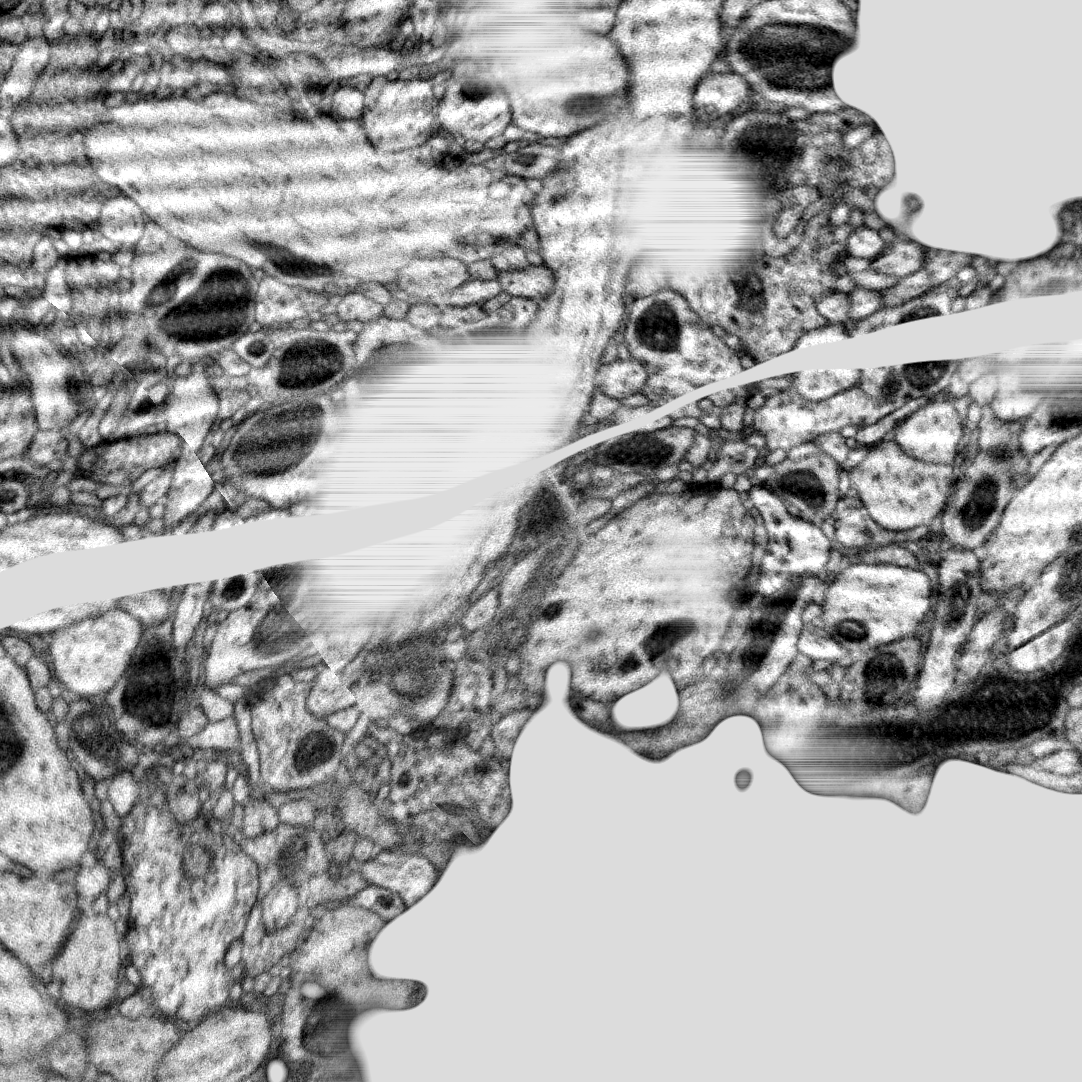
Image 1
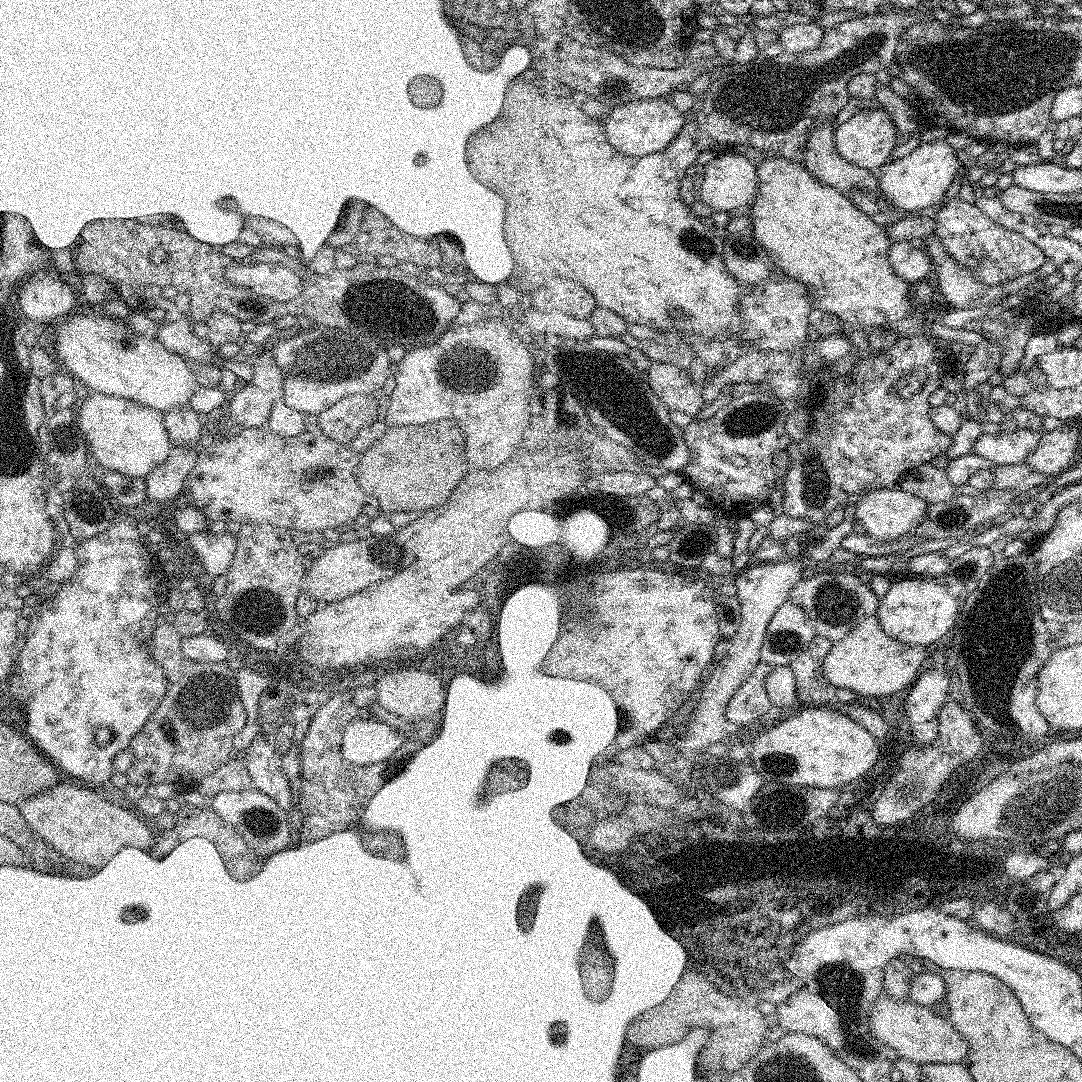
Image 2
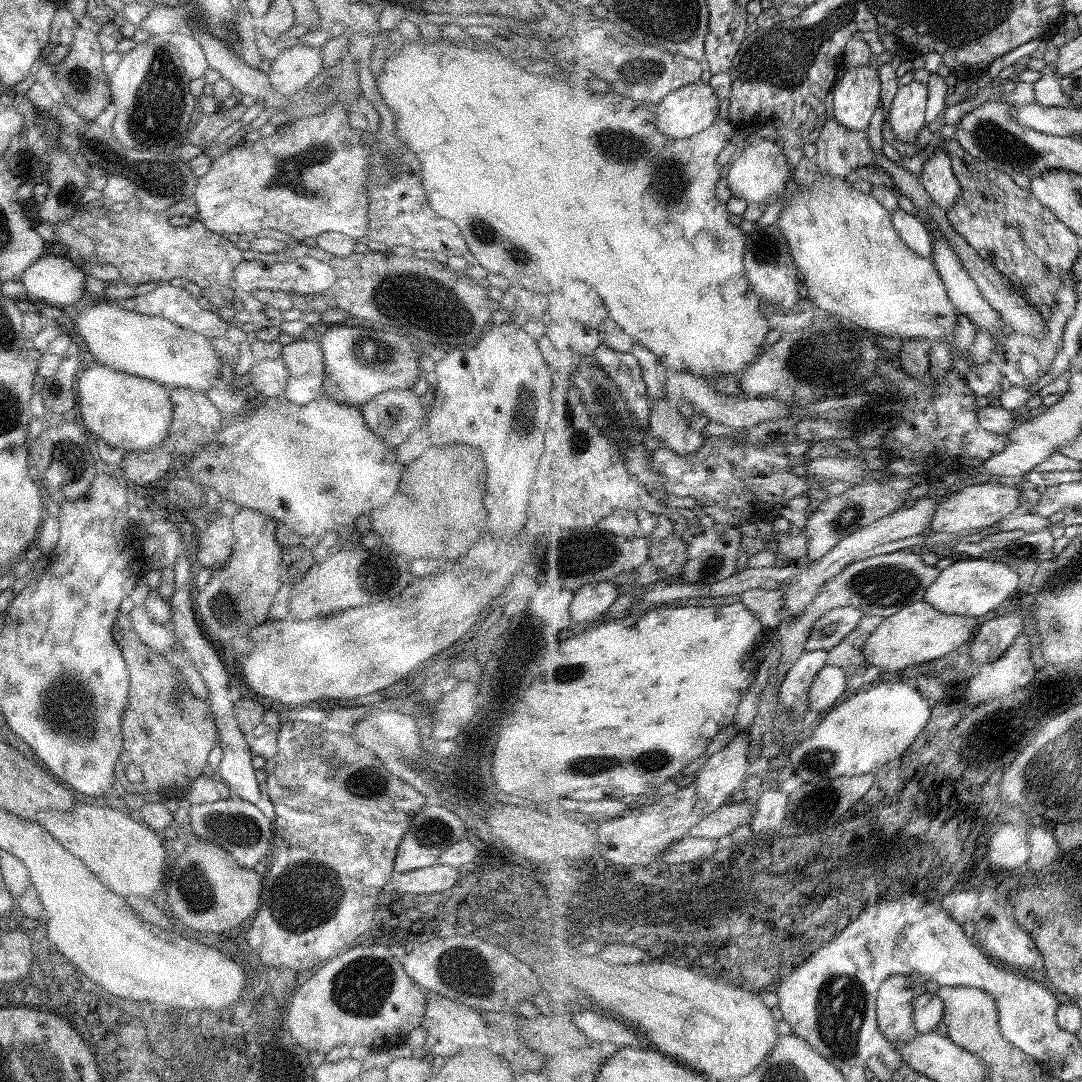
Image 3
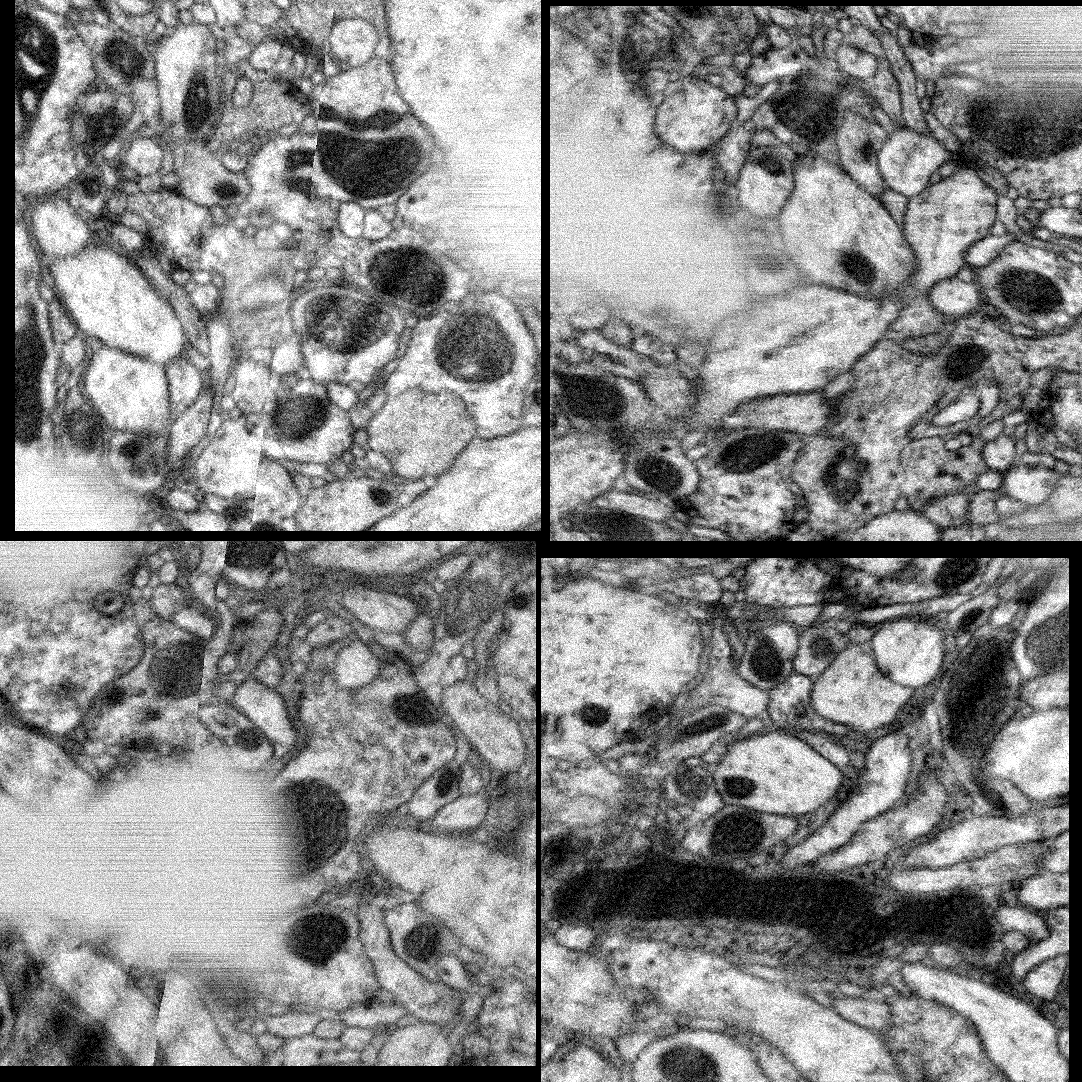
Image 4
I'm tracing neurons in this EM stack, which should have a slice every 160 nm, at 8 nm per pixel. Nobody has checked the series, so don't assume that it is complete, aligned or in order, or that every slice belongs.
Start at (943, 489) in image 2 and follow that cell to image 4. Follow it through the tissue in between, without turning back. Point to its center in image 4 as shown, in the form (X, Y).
(951, 511)

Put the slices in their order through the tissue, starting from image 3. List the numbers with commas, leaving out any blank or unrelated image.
3, 2, 4, 1

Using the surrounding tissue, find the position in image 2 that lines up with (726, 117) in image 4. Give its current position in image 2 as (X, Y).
(672, 123)

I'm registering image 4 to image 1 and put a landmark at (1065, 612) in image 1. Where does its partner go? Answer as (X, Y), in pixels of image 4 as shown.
(942, 871)

